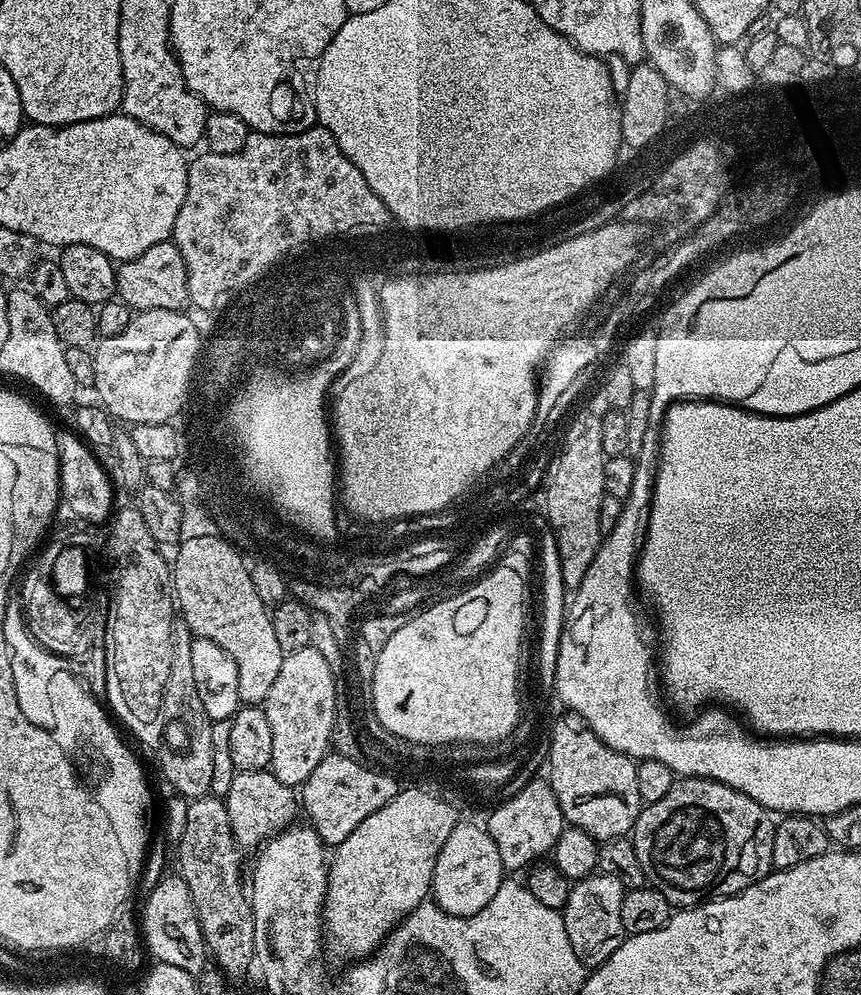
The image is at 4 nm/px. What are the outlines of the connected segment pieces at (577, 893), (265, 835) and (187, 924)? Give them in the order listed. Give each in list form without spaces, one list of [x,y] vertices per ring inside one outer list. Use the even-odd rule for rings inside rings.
[[[593,874],[575,881],[570,887],[561,916],[566,934],[576,955],[585,967],[593,968],[604,964],[626,938],[622,926],[622,904],[626,889],[613,875]]]
[[[271,770],[237,772],[236,777],[230,782],[226,803],[232,823],[232,833],[241,849],[248,850],[252,847],[255,849],[297,819],[298,796],[292,792],[295,791],[289,785],[278,782],[278,778]]]
[[[170,868],[159,878],[144,904],[140,922],[145,947],[148,952],[150,950],[157,963],[178,966],[194,978],[207,967],[207,944],[201,933],[200,921],[196,916],[193,899],[190,898],[189,887],[179,871]]]

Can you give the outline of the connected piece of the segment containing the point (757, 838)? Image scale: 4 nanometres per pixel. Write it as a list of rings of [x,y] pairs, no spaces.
[[[697,776],[677,779],[659,802],[644,804],[630,833],[647,883],[667,898],[669,905],[690,908],[709,898],[735,896],[773,871],[772,847],[777,821],[754,798],[717,780]]]

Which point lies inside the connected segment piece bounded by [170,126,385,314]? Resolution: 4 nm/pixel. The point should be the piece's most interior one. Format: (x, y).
(241, 210)

